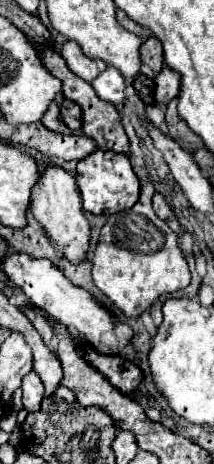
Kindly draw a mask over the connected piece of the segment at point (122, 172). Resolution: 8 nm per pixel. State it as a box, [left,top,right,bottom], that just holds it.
[76,150,140,214]

